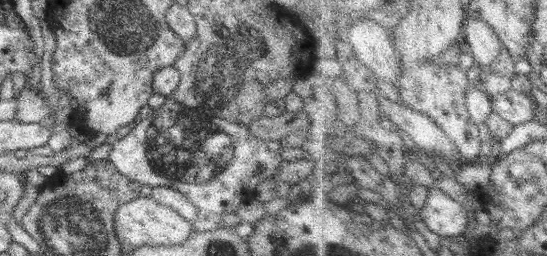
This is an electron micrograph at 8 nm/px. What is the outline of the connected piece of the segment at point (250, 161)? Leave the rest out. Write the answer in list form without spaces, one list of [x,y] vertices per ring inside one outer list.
[[[168,97],[165,103],[147,118],[142,119],[128,135],[117,139],[107,158],[121,174],[143,186],[166,186],[181,191],[198,208],[197,218],[191,221],[191,224],[192,230],[199,232],[227,227],[222,222],[221,216],[228,213],[236,214],[236,206],[249,198],[254,186],[266,178],[271,178],[285,159],[279,142],[272,142],[267,146],[263,139],[255,138],[245,132],[241,123],[234,124],[221,118],[213,119],[202,111],[186,107],[171,97]]]

